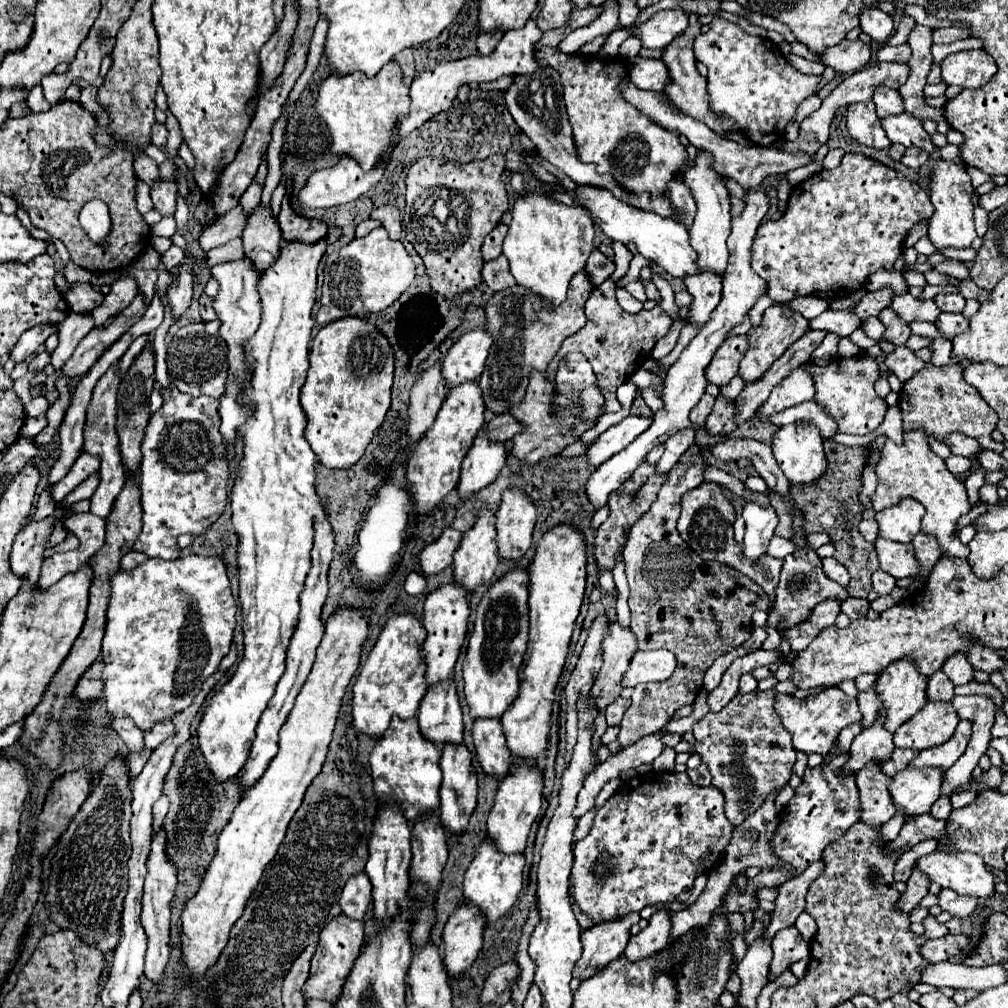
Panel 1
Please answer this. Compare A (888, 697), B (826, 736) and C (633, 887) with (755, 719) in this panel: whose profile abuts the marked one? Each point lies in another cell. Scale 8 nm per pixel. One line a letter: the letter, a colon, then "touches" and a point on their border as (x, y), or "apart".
A: apart
B: touches (782, 723)
C: touches (724, 804)

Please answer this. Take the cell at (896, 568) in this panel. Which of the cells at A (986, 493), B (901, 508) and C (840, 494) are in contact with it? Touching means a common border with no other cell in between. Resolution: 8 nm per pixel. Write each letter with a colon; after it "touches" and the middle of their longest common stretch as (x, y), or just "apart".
A: apart
B: touches (893, 540)
C: touches (877, 555)

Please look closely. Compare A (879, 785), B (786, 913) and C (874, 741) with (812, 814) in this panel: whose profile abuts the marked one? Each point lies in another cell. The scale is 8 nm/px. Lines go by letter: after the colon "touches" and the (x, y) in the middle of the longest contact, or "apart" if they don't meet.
A: touches (858, 795)
B: touches (806, 868)
C: touches (846, 762)

